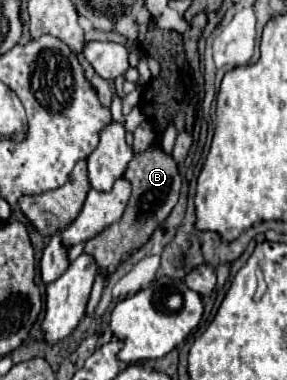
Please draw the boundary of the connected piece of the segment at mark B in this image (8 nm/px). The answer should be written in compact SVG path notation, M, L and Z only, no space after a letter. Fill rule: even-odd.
M150 145L146 151L134 153L124 177L132 183L132 197L128 201L122 219L104 229L102 233L98 233L96 237L92 237L90 241L86 241L84 247L86 253L94 255L98 267L106 269L108 273L112 273L128 253L136 251L150 239L152 231L168 217L168 213L172 211L172 207L178 203L180 197L182 179L178 173L178 165L172 155L162 151L162 147Z

